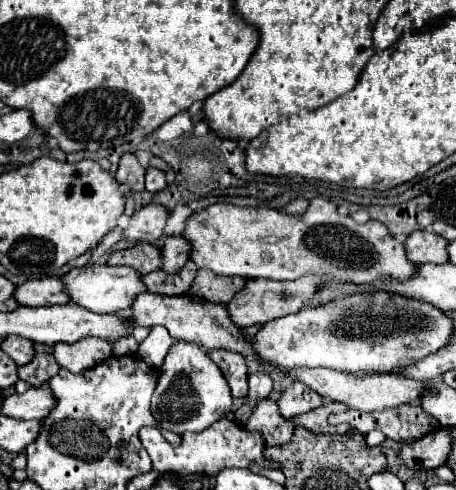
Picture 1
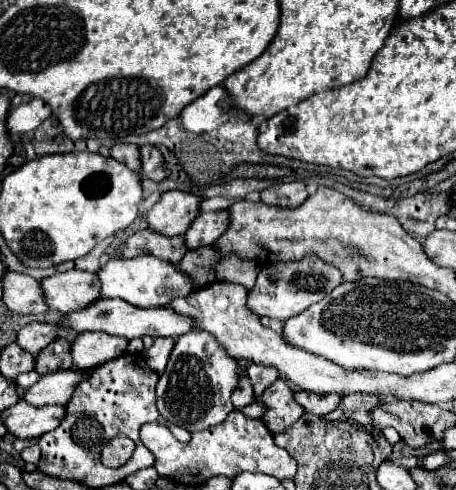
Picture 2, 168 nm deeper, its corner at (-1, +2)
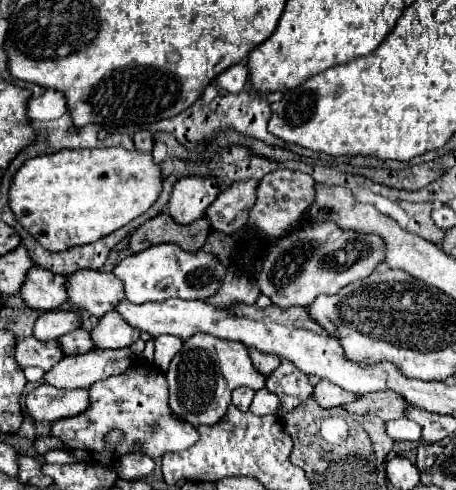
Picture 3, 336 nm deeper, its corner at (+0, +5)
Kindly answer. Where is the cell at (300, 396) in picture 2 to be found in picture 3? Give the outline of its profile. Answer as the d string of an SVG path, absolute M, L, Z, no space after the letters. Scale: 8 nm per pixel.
M320 380L316 386L314 386L314 394L312 394L318 404L322 404L322 408L334 408L334 406L342 406L342 404L348 404L356 398L360 398L360 394L352 394L352 392L346 392L342 390L340 386L336 386L334 382L330 380Z

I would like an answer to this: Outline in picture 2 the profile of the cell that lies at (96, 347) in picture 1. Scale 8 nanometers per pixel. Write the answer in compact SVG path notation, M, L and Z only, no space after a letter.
M87 331L71 343L73 367L91 369L107 359L115 359L127 351L127 339L113 337L101 331Z

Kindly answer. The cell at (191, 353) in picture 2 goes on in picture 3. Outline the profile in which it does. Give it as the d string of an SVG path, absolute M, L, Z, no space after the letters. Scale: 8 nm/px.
M194 334L184 342L178 356L170 362L166 380L170 390L170 410L182 414L192 426L218 422L230 406L234 388L250 386L252 390L260 390L266 386L266 376L252 368L248 348L242 342L220 340L210 334Z

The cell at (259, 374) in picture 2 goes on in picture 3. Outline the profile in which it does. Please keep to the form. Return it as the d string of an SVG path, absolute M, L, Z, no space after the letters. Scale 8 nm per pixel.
M250 350L250 358L254 362L254 366L262 372L262 374L270 374L272 370L278 368L280 364L280 358L274 356L274 354L266 354L266 352L260 352L260 350Z

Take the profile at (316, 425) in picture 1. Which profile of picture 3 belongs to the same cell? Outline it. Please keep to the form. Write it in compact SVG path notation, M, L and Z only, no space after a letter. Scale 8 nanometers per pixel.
M390 390L364 394L358 400L344 406L344 410L348 410L350 414L376 414L382 420L402 418L406 408L408 408L408 402L400 394Z

